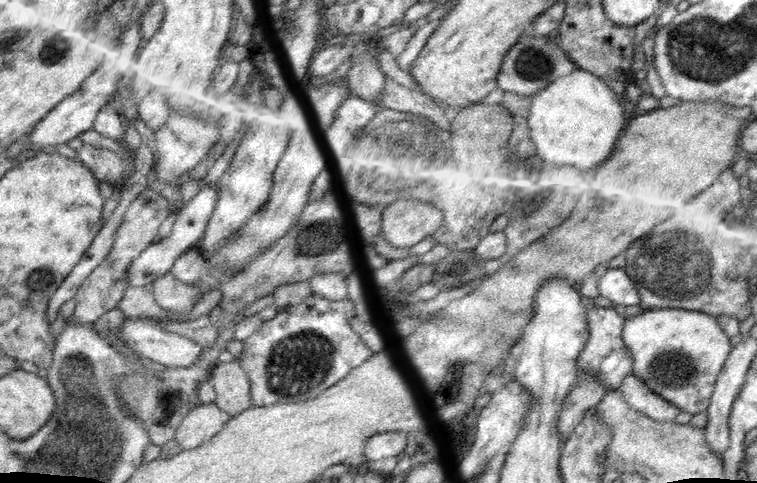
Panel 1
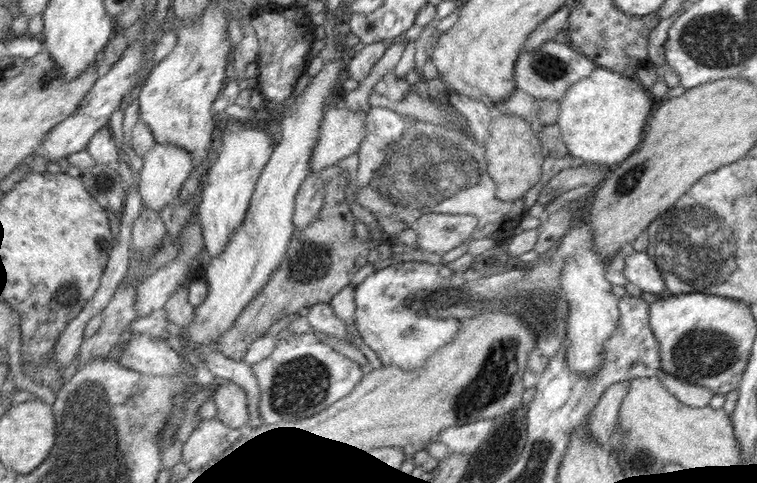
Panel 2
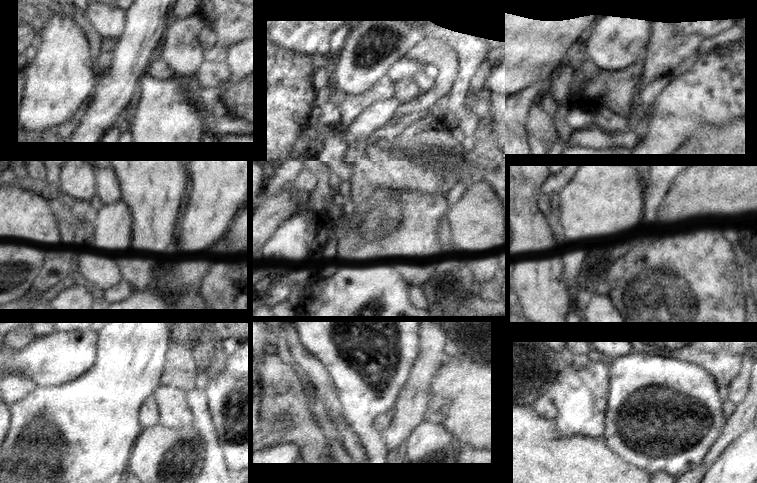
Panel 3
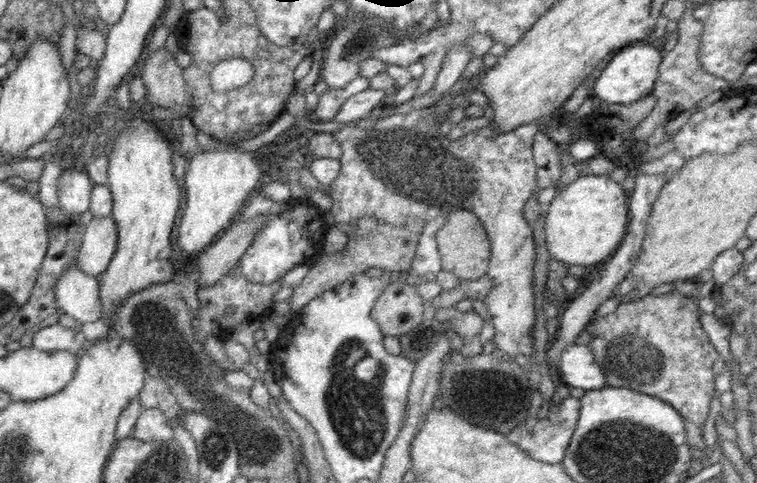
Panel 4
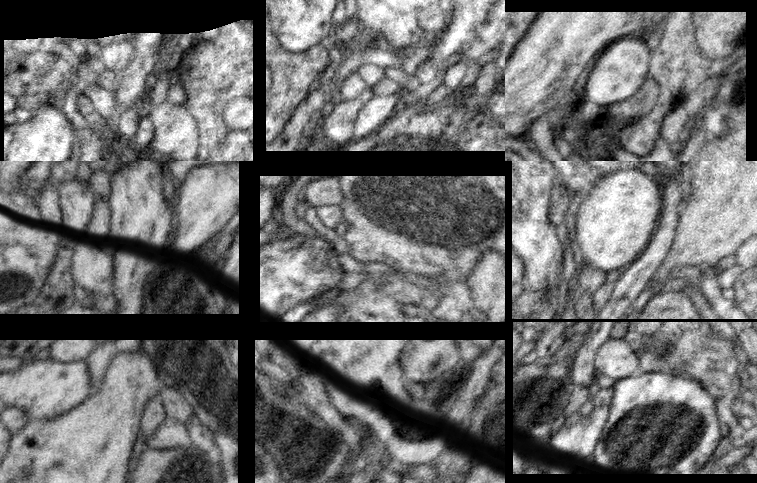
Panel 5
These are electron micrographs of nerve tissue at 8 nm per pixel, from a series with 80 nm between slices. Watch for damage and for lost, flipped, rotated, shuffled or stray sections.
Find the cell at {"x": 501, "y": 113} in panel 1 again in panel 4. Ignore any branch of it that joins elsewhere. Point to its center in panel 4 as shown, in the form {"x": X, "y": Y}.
{"x": 464, "y": 247}

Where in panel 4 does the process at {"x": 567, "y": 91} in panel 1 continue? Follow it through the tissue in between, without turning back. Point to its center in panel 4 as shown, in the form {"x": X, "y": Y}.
{"x": 583, "y": 225}

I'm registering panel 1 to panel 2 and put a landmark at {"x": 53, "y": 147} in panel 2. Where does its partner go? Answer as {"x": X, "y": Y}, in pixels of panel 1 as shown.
{"x": 59, "y": 126}

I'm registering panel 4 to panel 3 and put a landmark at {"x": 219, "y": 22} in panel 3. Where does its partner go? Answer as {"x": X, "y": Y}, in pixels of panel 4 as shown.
{"x": 200, "y": 44}

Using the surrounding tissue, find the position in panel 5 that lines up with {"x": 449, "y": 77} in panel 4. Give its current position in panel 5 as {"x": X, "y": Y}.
{"x": 456, "y": 80}

